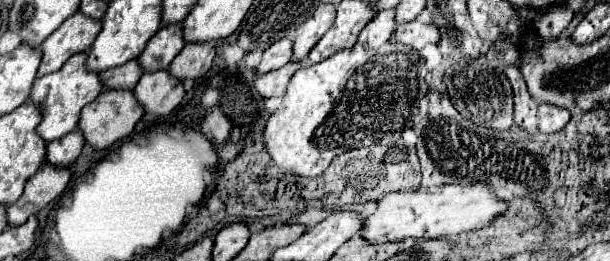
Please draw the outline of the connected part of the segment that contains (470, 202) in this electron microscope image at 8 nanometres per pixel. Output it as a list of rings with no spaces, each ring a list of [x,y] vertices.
[[[445,185],[441,193],[425,191],[397,191],[377,201],[375,213],[365,217],[361,237],[371,245],[395,243],[405,239],[439,239],[459,235],[463,231],[487,227],[499,213],[507,209],[507,203],[491,193],[489,185]]]

